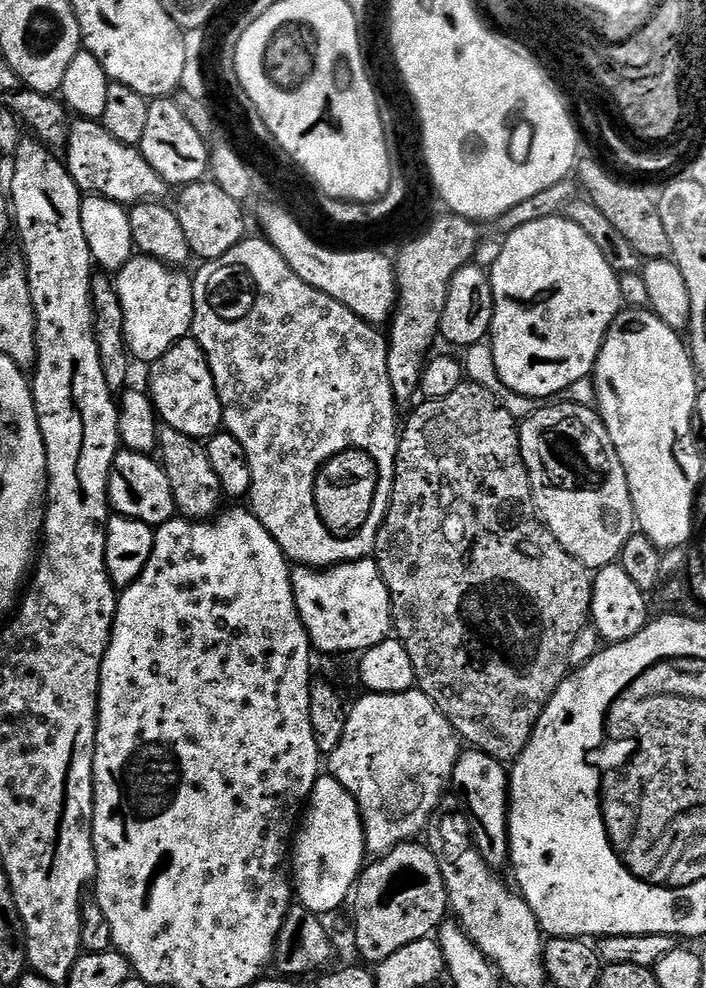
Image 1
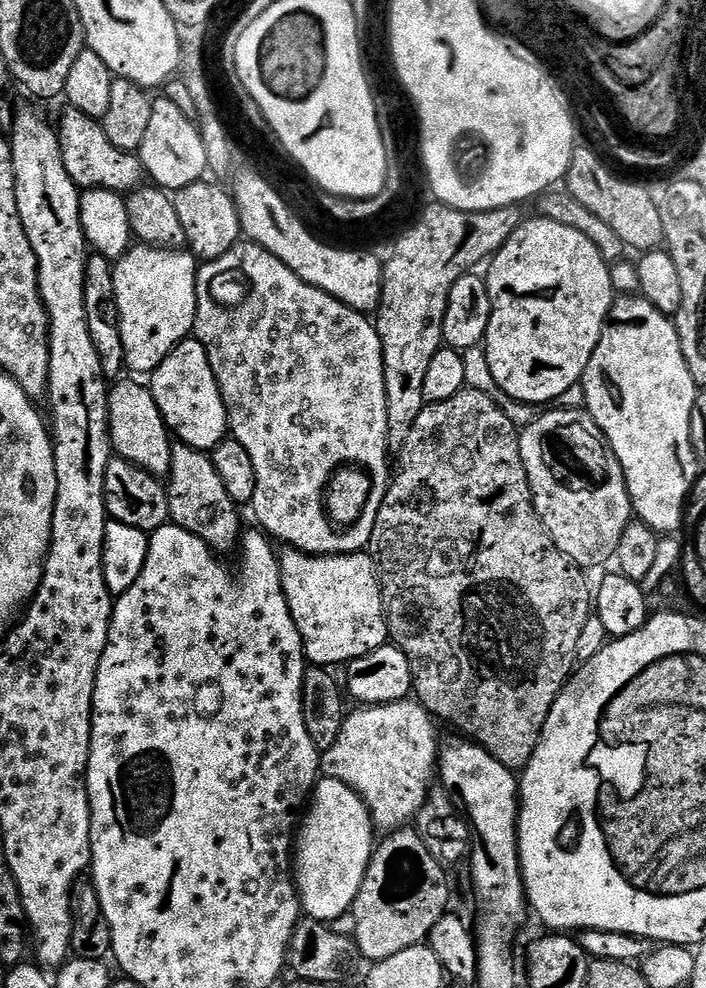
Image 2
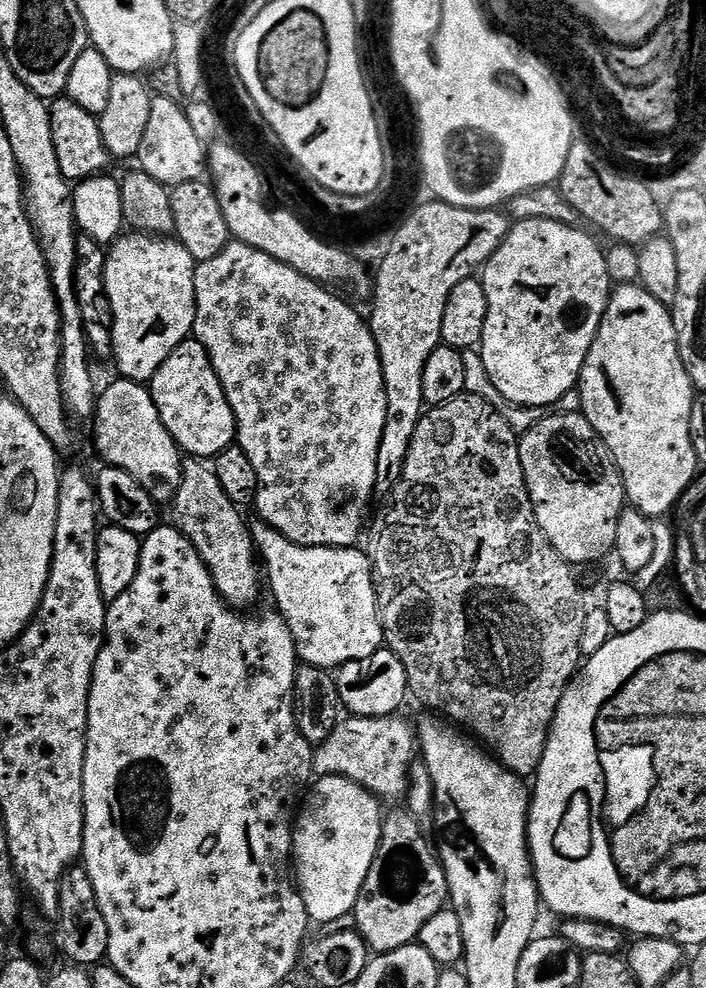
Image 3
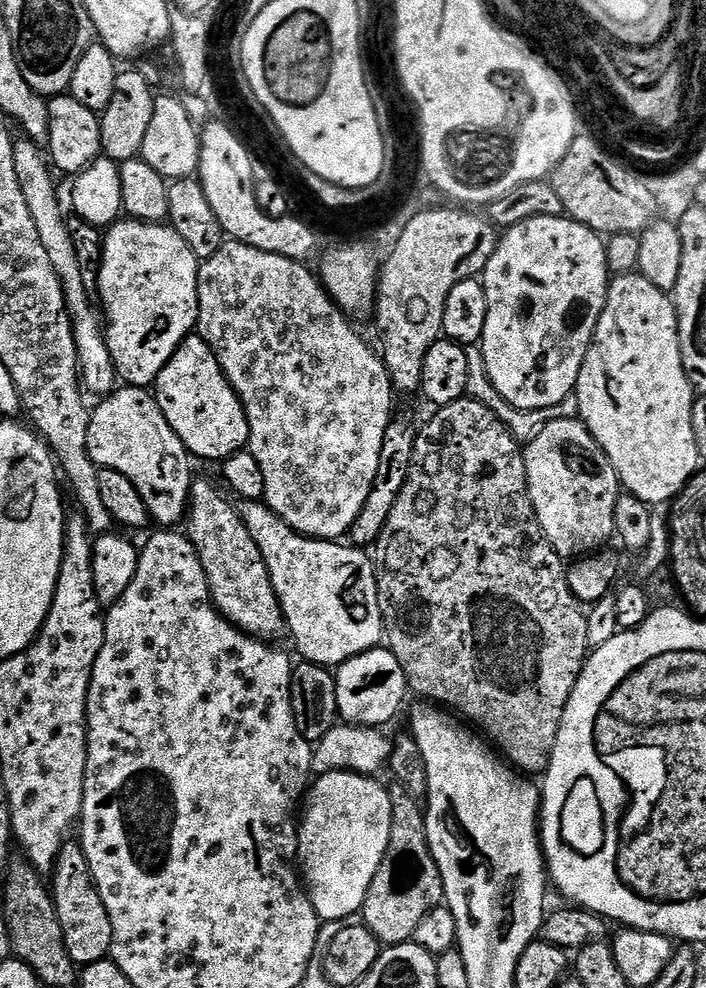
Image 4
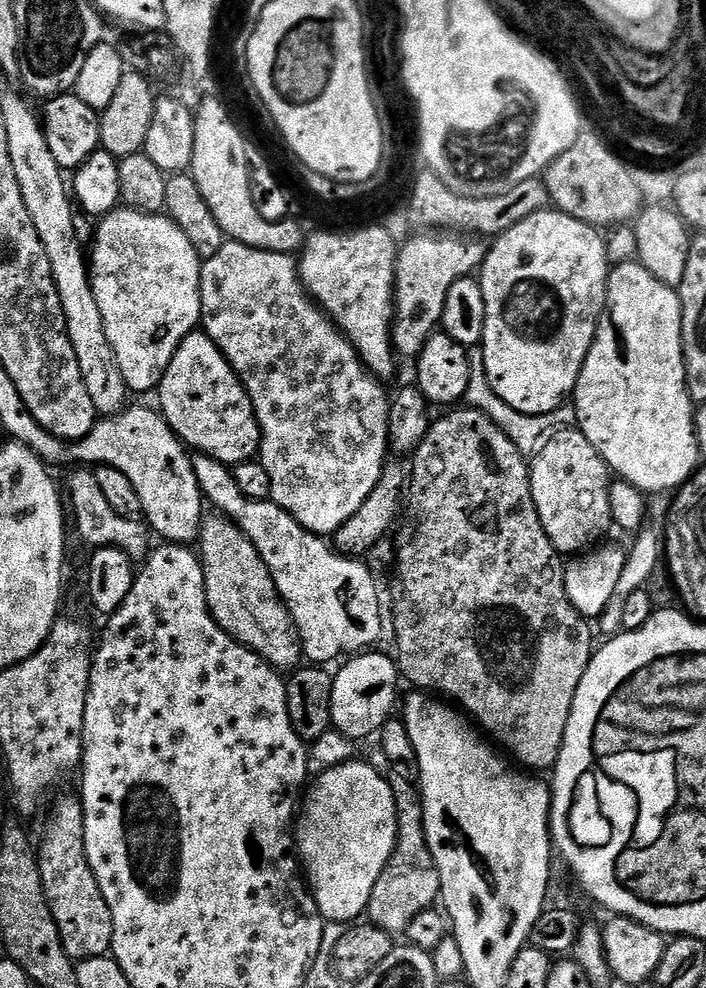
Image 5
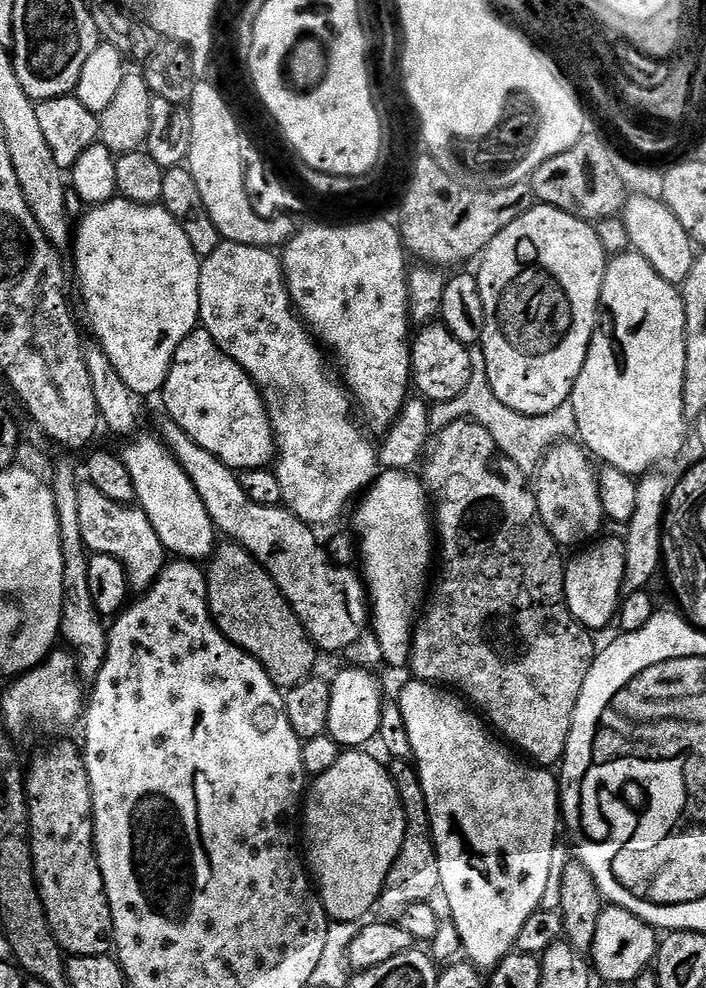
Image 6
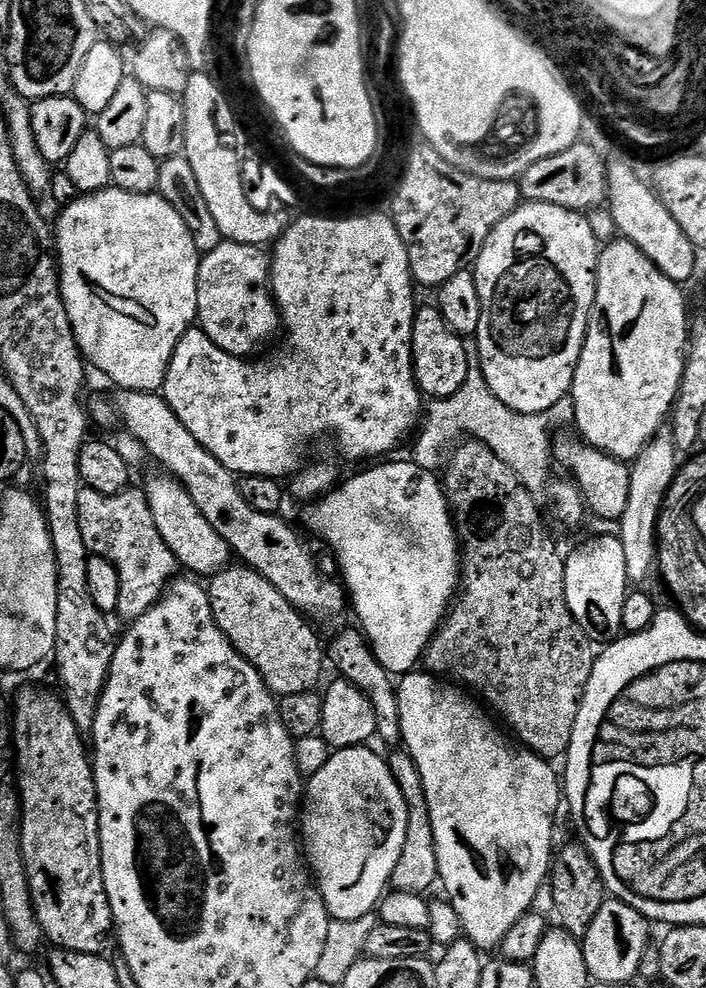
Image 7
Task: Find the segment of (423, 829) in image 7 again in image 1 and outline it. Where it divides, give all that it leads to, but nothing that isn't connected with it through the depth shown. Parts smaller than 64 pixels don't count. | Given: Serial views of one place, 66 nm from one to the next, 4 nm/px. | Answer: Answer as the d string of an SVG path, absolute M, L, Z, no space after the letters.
M409 842L394 846L394 850L373 859L360 873L360 878L356 882L354 899L350 904L353 912L351 915L354 917L356 948L360 951L362 959L369 960L364 961L369 965L382 963L386 958L390 958L390 954L402 950L402 946L410 946L410 942L429 939L449 915L446 882L442 882L442 870L438 866L438 858L434 858L428 846L421 844Z

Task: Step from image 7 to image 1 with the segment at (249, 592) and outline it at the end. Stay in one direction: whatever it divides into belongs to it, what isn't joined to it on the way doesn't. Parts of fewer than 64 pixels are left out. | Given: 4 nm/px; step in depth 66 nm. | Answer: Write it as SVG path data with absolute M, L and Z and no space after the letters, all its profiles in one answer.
M163 425L159 429L157 449L161 464L166 470L167 478L170 481L170 488L174 493L177 513L183 519L209 521L215 517L221 509L220 502L224 500L221 490L221 482L218 474L210 463L207 447L189 435L174 430L173 427Z

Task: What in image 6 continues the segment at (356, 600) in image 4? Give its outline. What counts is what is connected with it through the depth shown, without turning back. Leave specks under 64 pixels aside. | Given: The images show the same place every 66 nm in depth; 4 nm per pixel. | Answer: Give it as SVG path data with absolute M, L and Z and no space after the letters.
M165 419L163 423L158 430L158 436L172 452L173 458L181 464L182 470L194 484L194 489L198 490L217 533L235 544L240 544L268 571L316 648L321 653L340 652L343 648L358 643L363 638L364 631L367 633L370 628L370 601L363 579L357 573L355 576L351 567L336 567L332 564L325 545L316 541L316 536L312 533L315 531L303 520L283 506L258 506L258 502L250 502L250 498L246 498L246 493L242 490L239 475L233 469L227 468L218 458L214 458L210 450L202 450L202 446L198 446L198 442L188 437L173 420Z

